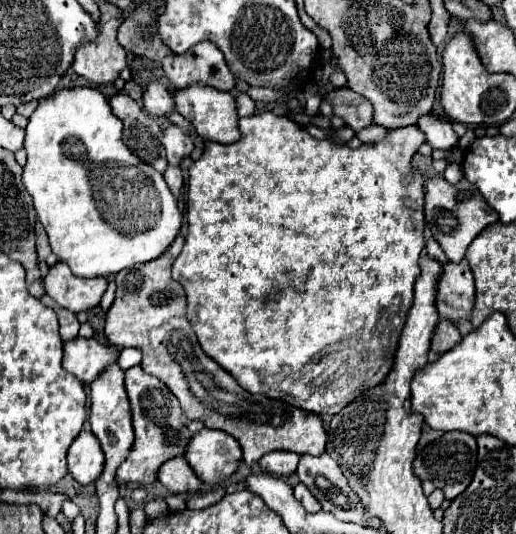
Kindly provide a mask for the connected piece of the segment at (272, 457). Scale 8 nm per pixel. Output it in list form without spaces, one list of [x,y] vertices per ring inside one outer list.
[[[271,451],[271,453],[265,453],[259,459],[259,469],[263,473],[269,473],[269,475],[287,477],[287,475],[295,473],[297,463],[299,463],[299,455],[297,453],[291,453],[291,451]]]

